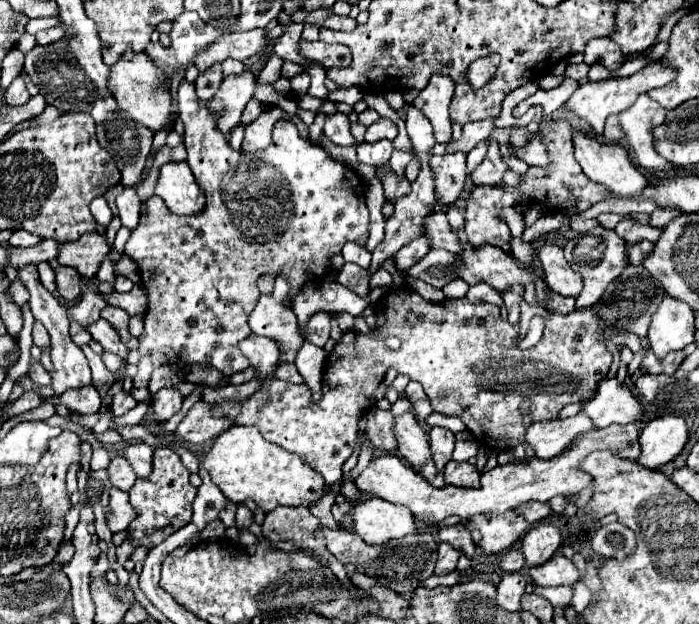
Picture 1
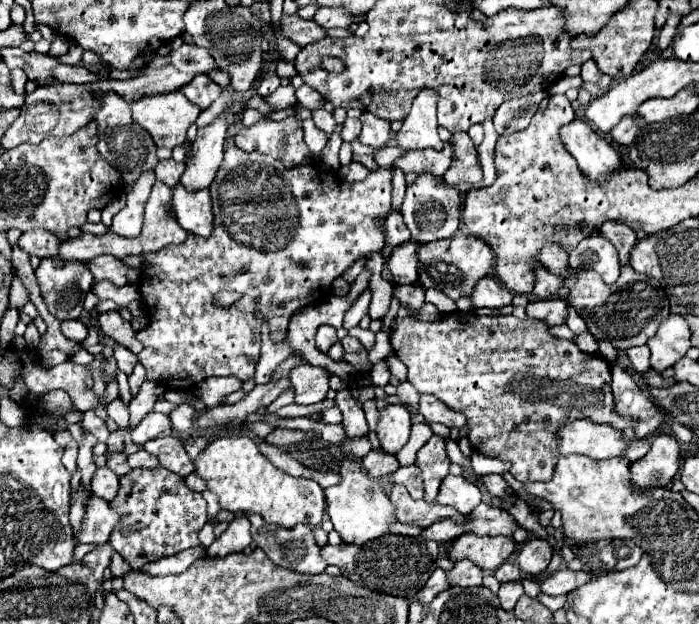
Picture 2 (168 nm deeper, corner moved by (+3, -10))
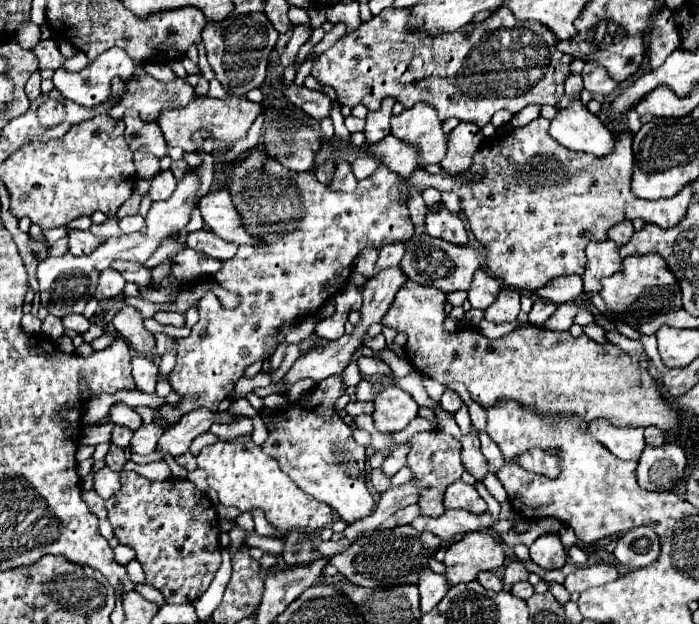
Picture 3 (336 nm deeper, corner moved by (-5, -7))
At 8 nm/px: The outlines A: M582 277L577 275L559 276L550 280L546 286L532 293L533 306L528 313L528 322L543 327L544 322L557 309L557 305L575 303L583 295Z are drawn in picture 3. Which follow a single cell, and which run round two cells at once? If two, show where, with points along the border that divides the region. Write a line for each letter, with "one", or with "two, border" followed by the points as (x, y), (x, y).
A: two, border (534, 298), (538, 296), (549, 299), (557, 304)

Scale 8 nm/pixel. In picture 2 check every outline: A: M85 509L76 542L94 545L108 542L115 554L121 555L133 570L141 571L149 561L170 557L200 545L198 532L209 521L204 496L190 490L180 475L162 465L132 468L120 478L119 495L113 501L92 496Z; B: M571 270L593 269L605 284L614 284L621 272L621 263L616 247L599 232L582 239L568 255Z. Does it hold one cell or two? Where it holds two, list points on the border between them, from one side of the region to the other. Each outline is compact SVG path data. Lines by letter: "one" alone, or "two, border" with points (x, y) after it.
A: two, border (111, 502), (112, 508), (118, 515), (118, 521), (112, 529), (108, 541)
B: one

